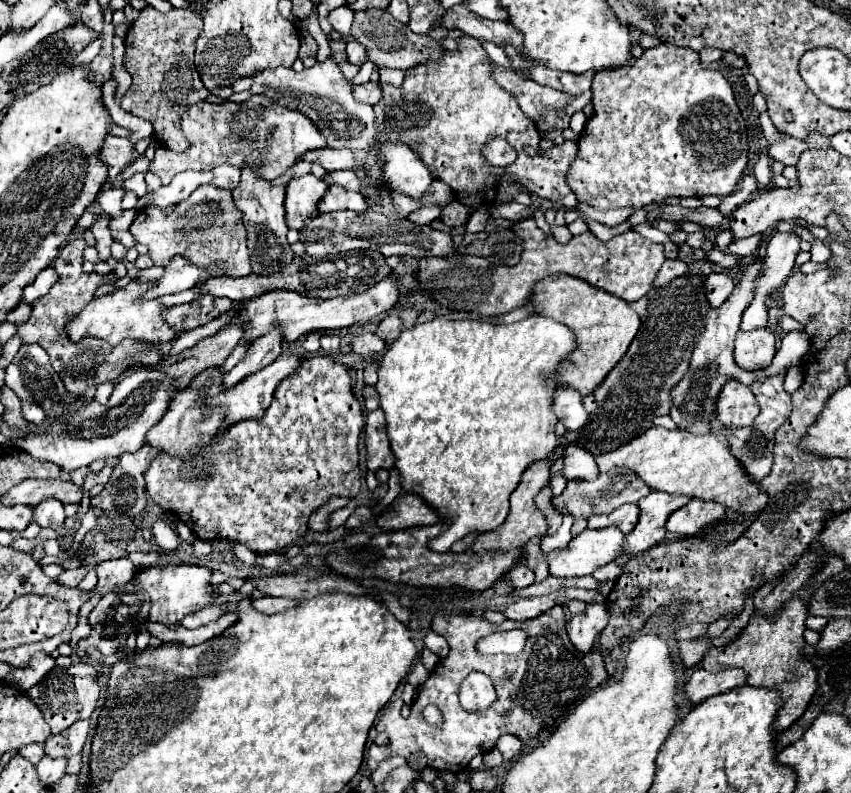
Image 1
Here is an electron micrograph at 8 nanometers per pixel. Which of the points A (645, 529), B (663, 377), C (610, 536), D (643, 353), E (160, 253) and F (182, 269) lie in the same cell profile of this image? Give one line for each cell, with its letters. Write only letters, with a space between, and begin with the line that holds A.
A
B D
C
E
F

